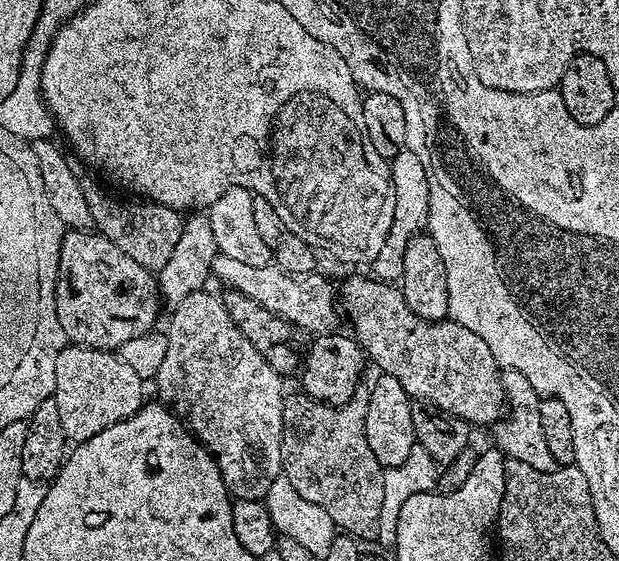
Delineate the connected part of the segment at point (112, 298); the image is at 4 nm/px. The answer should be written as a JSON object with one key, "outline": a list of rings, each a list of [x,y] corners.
{"outline":[[[69,230],[61,245],[55,312],[70,343],[116,352],[127,340],[154,329],[161,314],[161,290],[154,271],[143,268],[99,232]]]}

